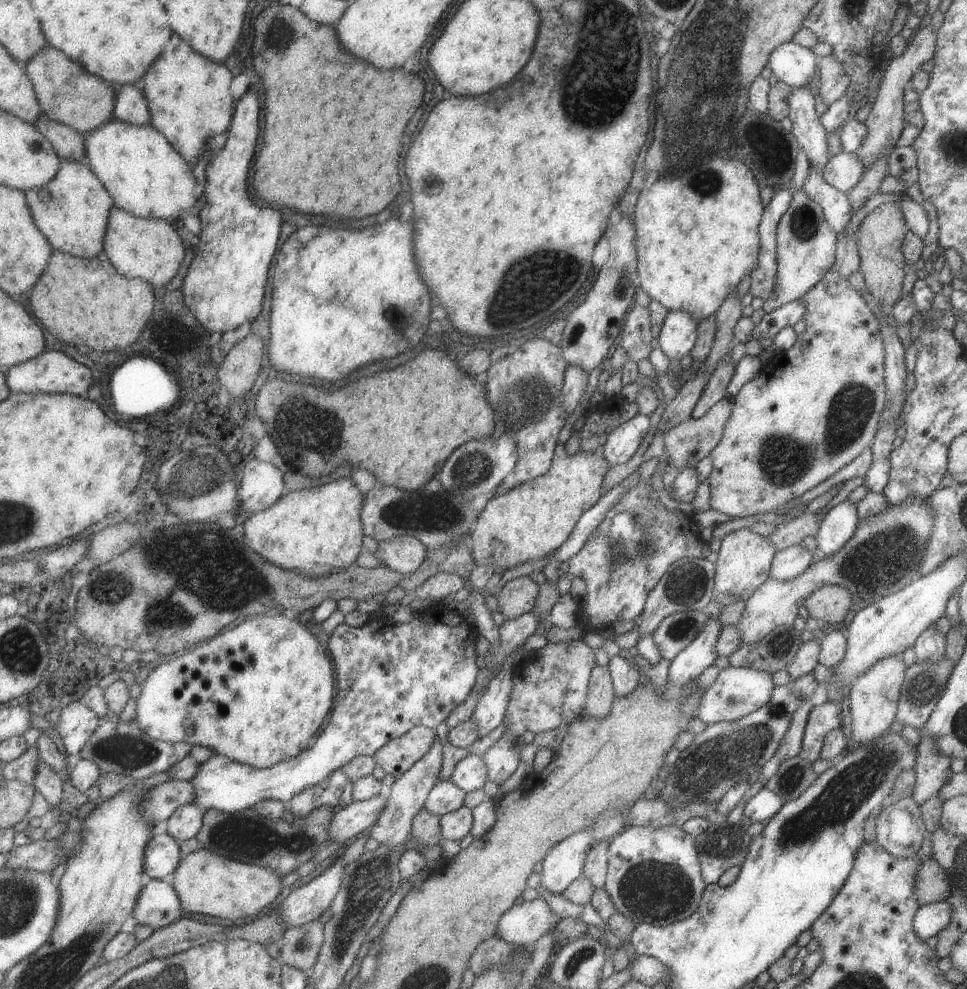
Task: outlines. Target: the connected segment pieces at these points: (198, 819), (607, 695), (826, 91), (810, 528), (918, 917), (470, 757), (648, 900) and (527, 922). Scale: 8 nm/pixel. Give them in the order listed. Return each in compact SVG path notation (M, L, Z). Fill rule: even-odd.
M187 804L177 808L167 820L168 834L179 843L197 837L205 824L205 813L197 804Z
M596 665L590 671L584 714L592 718L604 718L610 712L615 692L609 670Z
M833 56L817 59L819 71L819 97L826 106L836 102L849 86L849 76L843 71L843 64Z
M805 510L789 522L776 526L775 532L771 536L767 536L767 540L776 551L783 550L787 546L800 544L806 536L814 538L819 524L817 513L811 514L811 512Z
M946 901L925 904L913 916L913 930L921 941L937 935L951 920L951 906Z
M479 751L463 753L449 780L464 793L480 789L488 781L487 768Z
M631 826L609 842L603 888L615 911L635 925L666 926L688 918L697 909L705 886L693 837L679 826Z
M538 896L531 902L523 901L519 906L509 908L503 916L499 916L494 936L513 946L527 947L543 934L554 931L560 920L557 914L551 912L545 900Z

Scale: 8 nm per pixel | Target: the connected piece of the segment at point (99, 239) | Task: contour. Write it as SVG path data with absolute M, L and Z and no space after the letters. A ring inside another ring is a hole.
M62 159L62 167L54 180L41 188L27 191L26 197L30 209L35 214L35 222L39 224L39 228L43 228L43 234L51 240L51 244L57 250L63 250L63 252L69 250L69 254L81 256L81 258L95 258L105 248L105 234L107 234L110 214L113 212L116 202L106 185L102 183L102 180L92 171L85 160Z

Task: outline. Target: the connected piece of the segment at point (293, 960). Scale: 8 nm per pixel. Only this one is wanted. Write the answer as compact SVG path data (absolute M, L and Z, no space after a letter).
M313 920L287 928L280 939L278 960L286 966L308 972L318 959L319 948L323 943L322 924Z

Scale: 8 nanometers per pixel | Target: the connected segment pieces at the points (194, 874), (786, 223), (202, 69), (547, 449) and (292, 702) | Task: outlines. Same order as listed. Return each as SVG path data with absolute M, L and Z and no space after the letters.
M201 847L183 858L173 885L182 897L184 914L202 914L239 923L280 901L284 890L281 879L279 872L271 868L227 859Z
M793 193L787 210L776 228L777 274L773 282L773 294L763 302L764 313L772 312L783 306L800 300L805 292L812 288L833 267L836 252L836 236L825 221L822 209L809 196Z
M171 36L167 52L163 52L155 62L155 68L147 72L143 84L145 94L151 100L152 124L193 166L211 146L211 138L225 132L233 120L231 70L193 50L181 36Z
M537 336L535 340L523 342L521 346L508 352L500 361L491 364L491 368L485 374L486 401L494 414L494 422L502 424L502 434L511 437L515 443L517 460L513 467L513 478L518 484L541 476L551 466L554 446L559 443L557 434L568 417L568 414L564 413L562 409L560 391L566 365L561 354L561 347Z
M281 612L266 615L256 615L248 618L223 631L210 641L205 641L191 650L175 656L173 660L159 665L142 684L142 691L137 698L136 719L141 728L150 734L154 740L168 741L171 743L187 742L189 745L207 747L216 754L224 755L239 763L250 765L257 769L269 769L275 767L280 761L298 756L299 750L308 748L307 740L319 730L323 716L329 712L333 701L333 690L336 688L336 680L333 680L333 660L325 654L325 650L319 646L319 642L293 618L285 618Z

